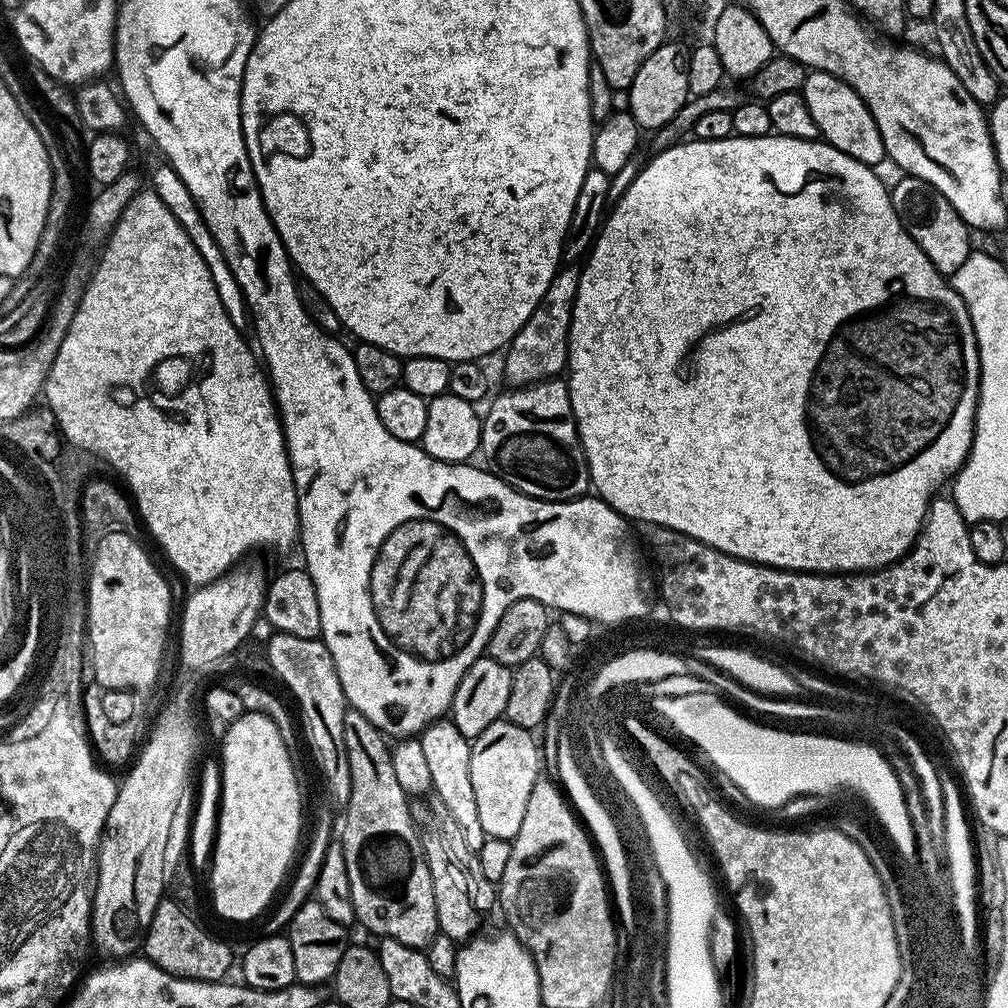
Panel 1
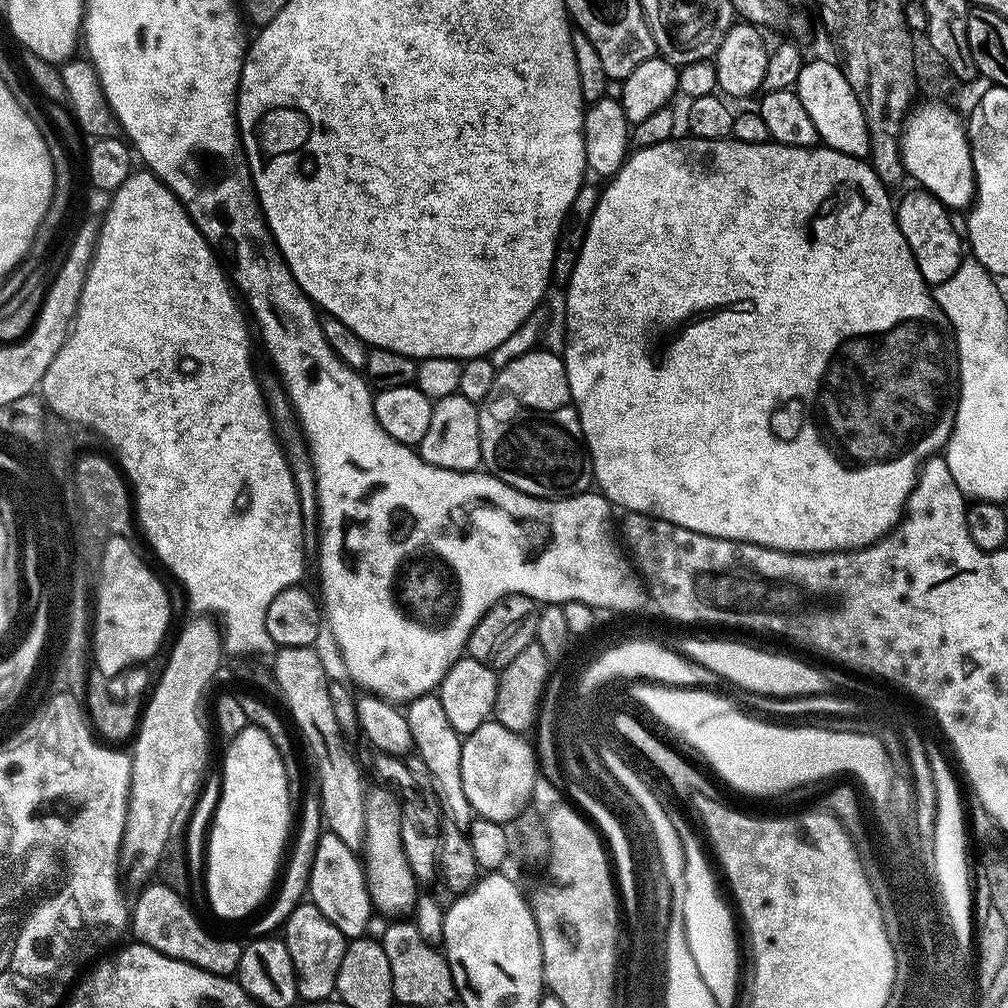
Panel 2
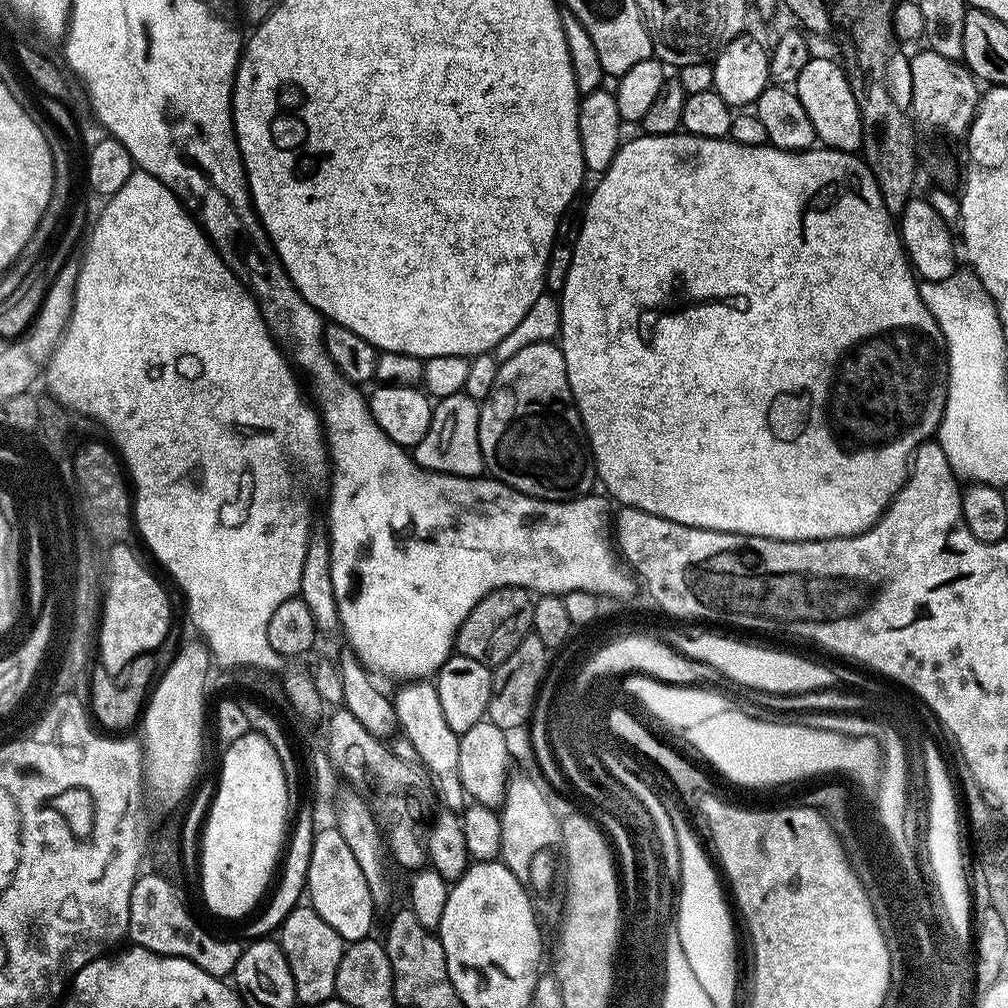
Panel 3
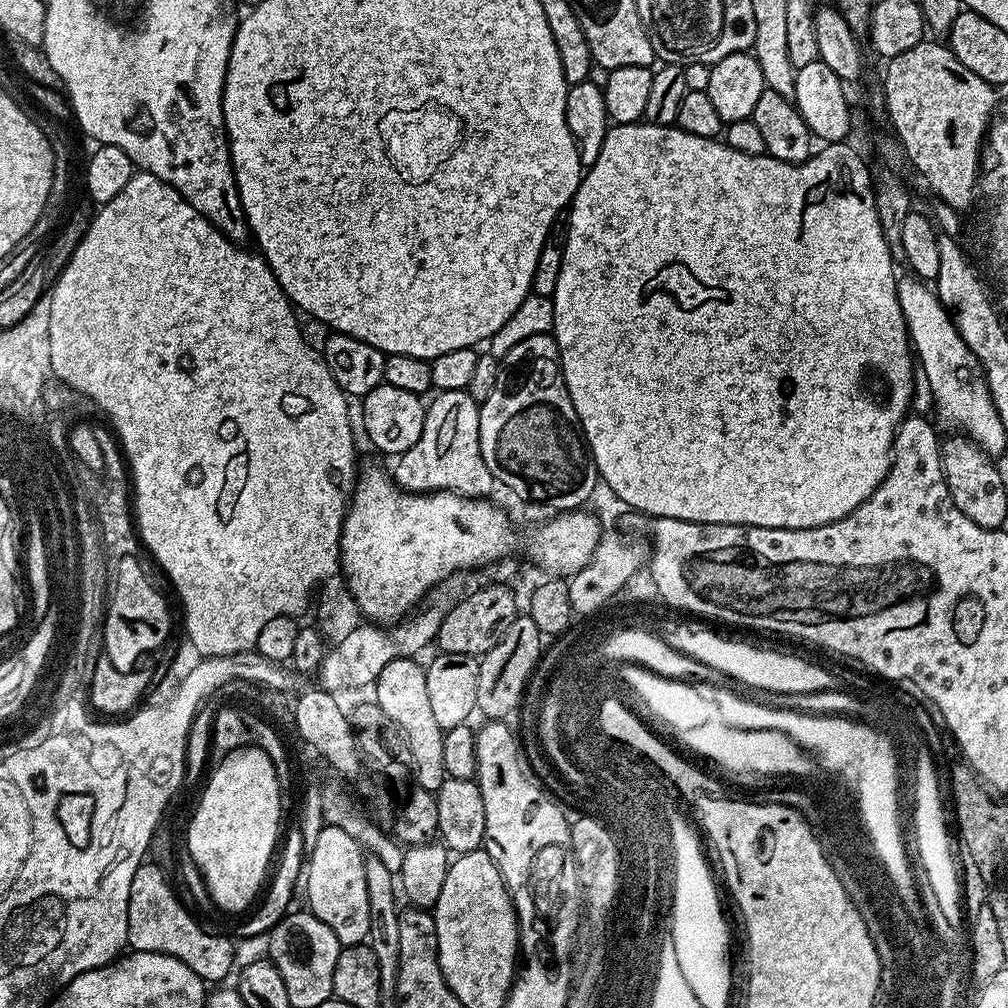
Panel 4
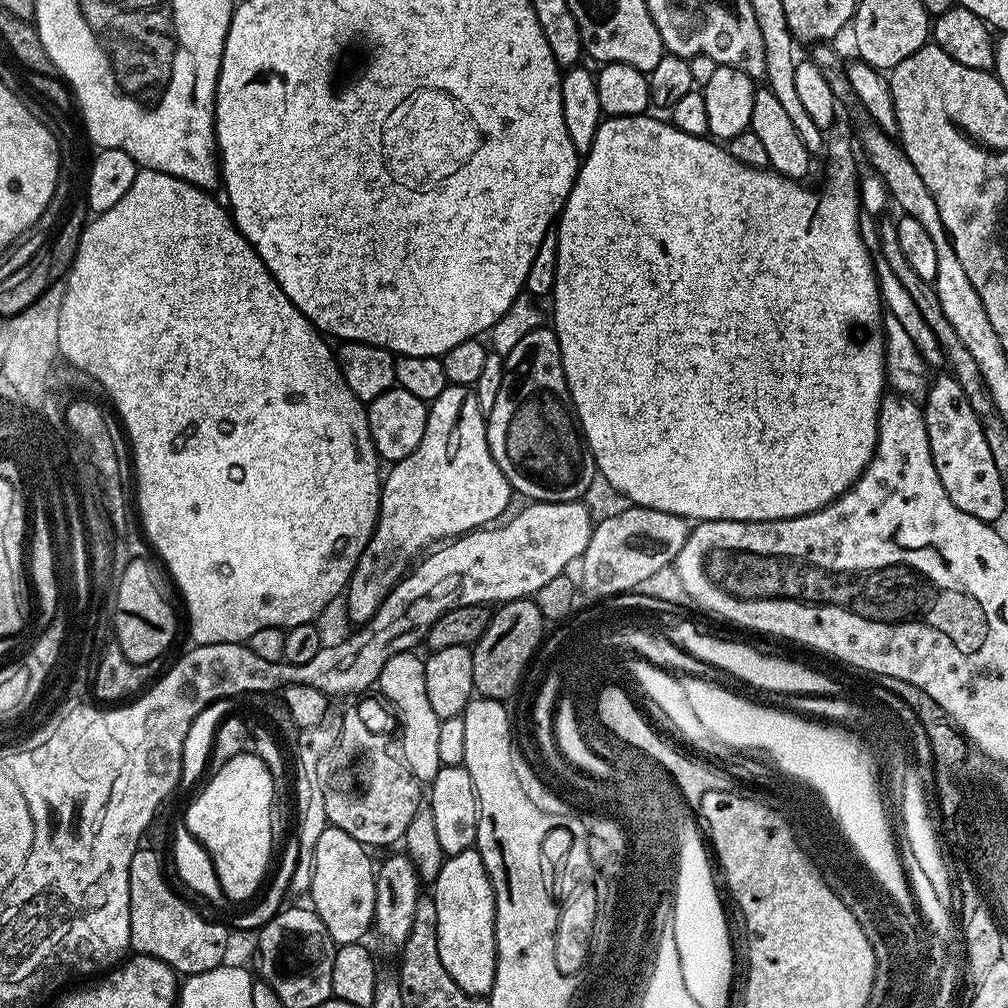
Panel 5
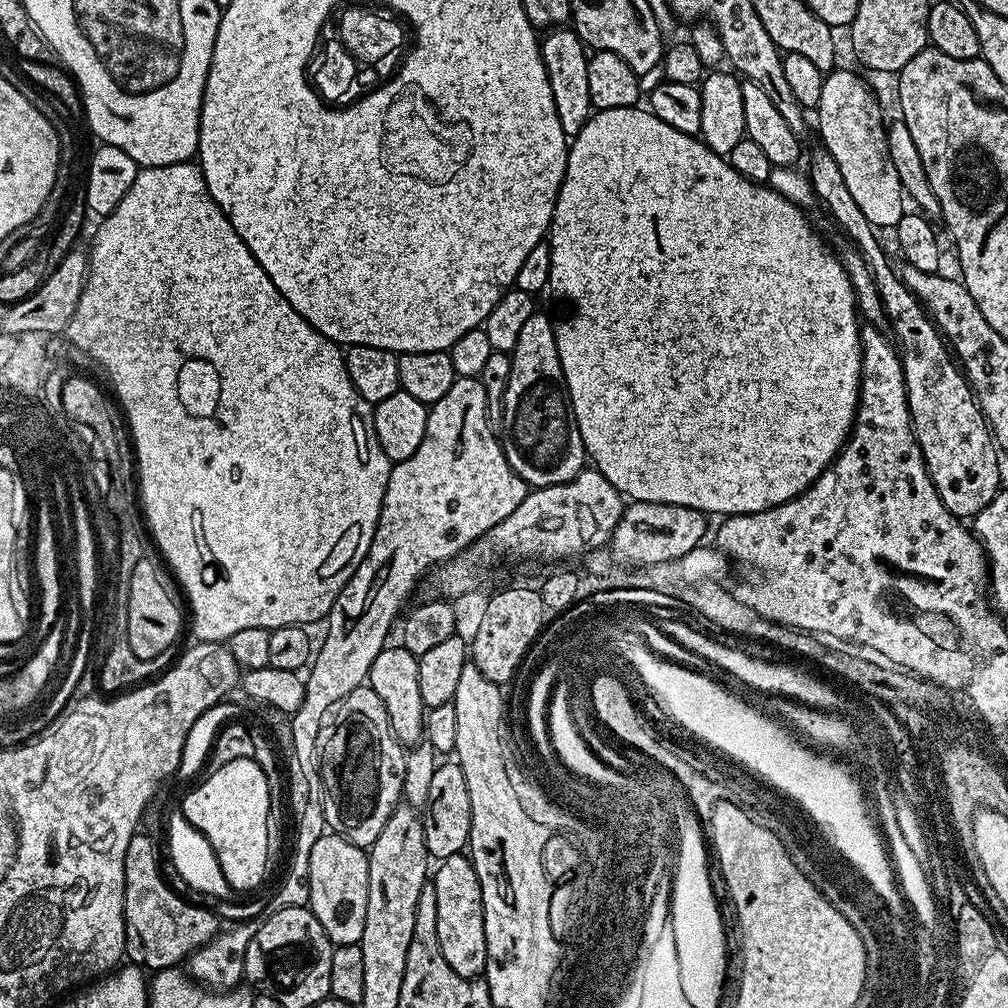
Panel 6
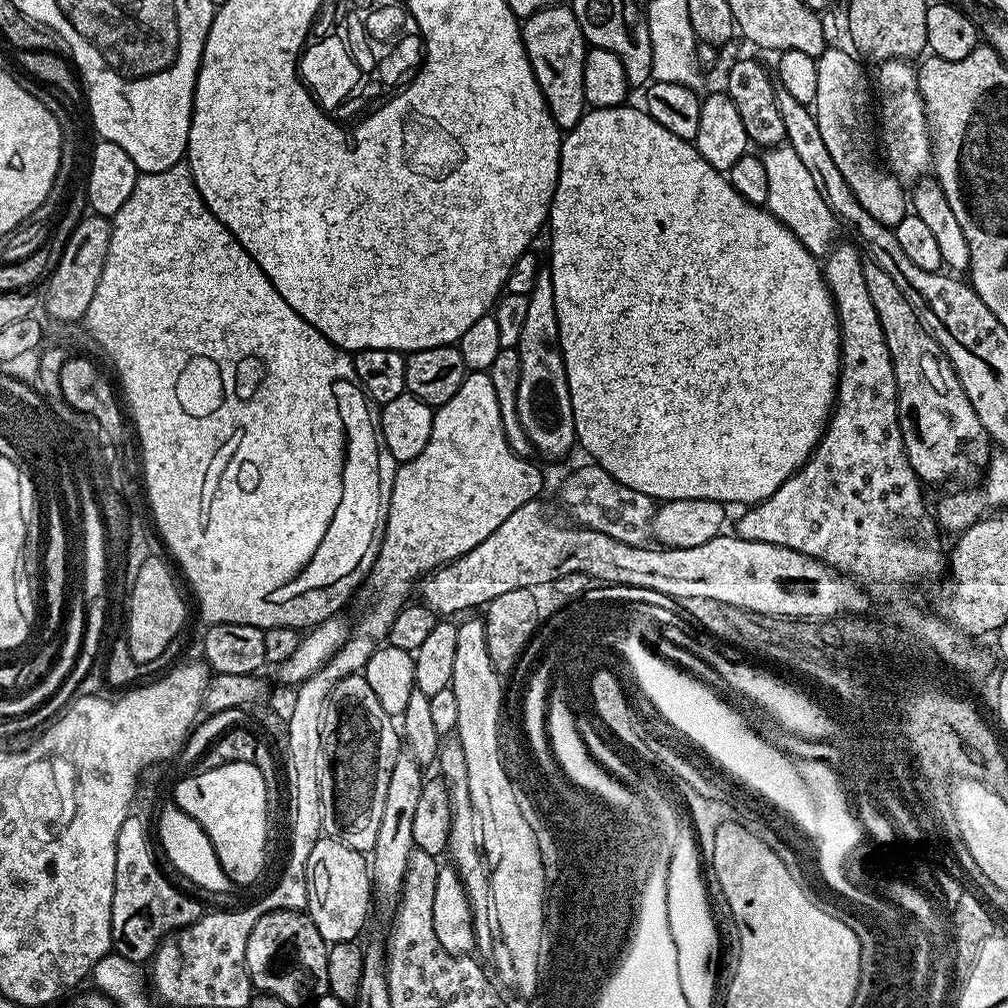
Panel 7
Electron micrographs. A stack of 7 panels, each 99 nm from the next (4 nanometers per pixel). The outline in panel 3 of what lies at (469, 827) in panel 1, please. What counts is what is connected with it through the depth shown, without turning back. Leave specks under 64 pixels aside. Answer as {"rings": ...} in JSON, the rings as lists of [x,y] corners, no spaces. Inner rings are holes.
{"rings":[[[420,678],[405,684],[408,685],[394,696],[399,727],[404,727],[404,736],[412,743],[413,750],[420,755],[421,762],[436,775],[436,784],[440,787],[441,798],[444,799],[443,807],[448,810],[463,809],[466,804],[466,793],[458,770],[460,736],[454,730],[450,730],[446,723],[446,714],[442,714],[442,702],[438,702],[435,683]]]}

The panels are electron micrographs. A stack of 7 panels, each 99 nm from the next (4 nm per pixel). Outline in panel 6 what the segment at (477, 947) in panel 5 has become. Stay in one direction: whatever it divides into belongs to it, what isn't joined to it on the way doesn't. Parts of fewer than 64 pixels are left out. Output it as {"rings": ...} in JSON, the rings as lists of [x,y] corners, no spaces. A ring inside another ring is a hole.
{"rings":[[[461,854],[439,861],[434,868],[434,883],[438,898],[438,938],[442,958],[450,962],[450,970],[462,978],[479,977],[486,962],[486,930],[480,879],[471,859]]]}

